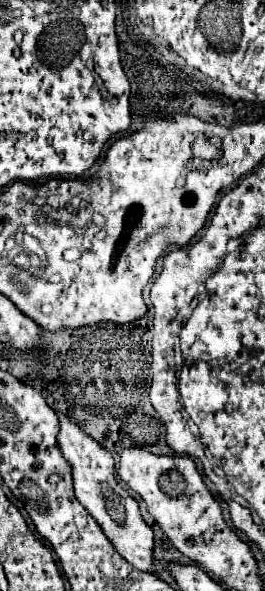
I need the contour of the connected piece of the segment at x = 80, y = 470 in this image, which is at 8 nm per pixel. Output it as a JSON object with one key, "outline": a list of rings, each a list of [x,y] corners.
{"outline":[[[60,416],[60,434],[58,444],[64,454],[64,458],[72,466],[74,474],[74,490],[80,504],[94,516],[94,520],[100,524],[116,552],[128,560],[134,568],[142,572],[156,574],[154,566],[154,532],[152,528],[142,520],[138,502],[116,482],[114,478],[114,460],[108,450],[104,450],[94,438],[84,434],[74,422],[70,422],[66,416]]]}

